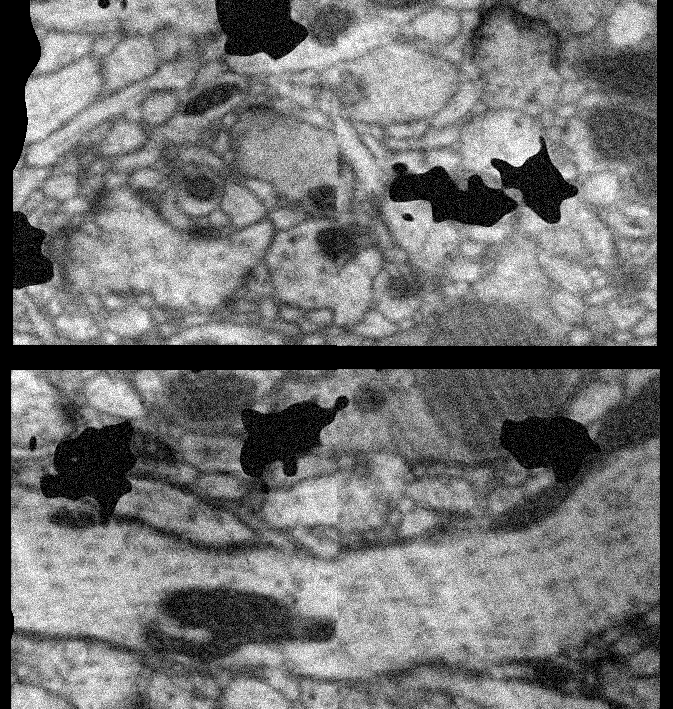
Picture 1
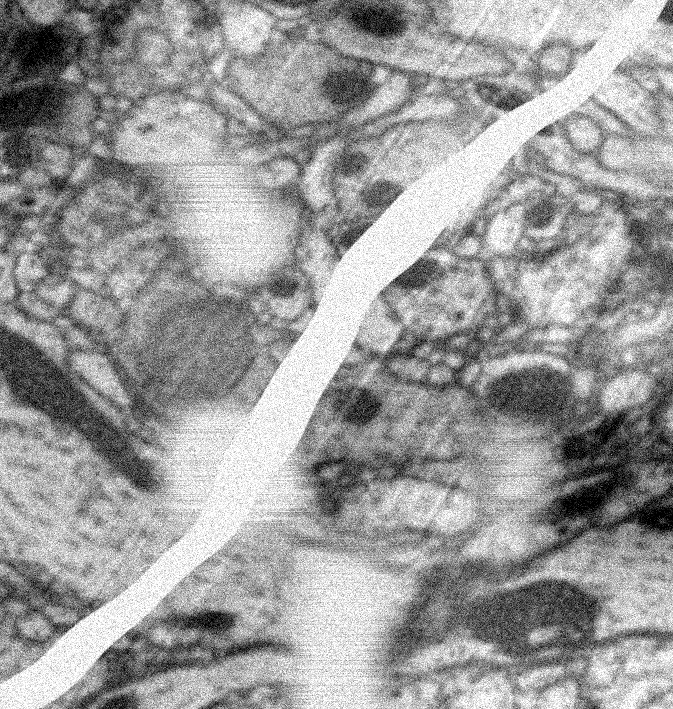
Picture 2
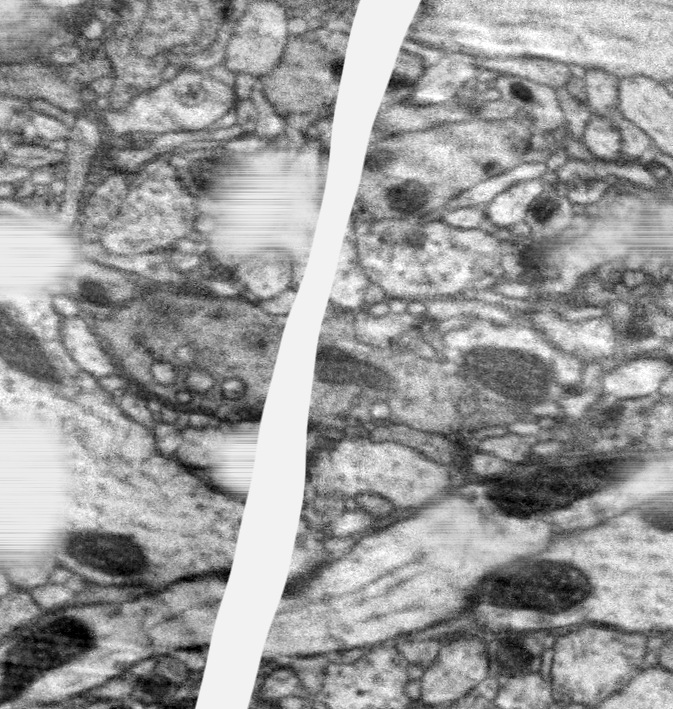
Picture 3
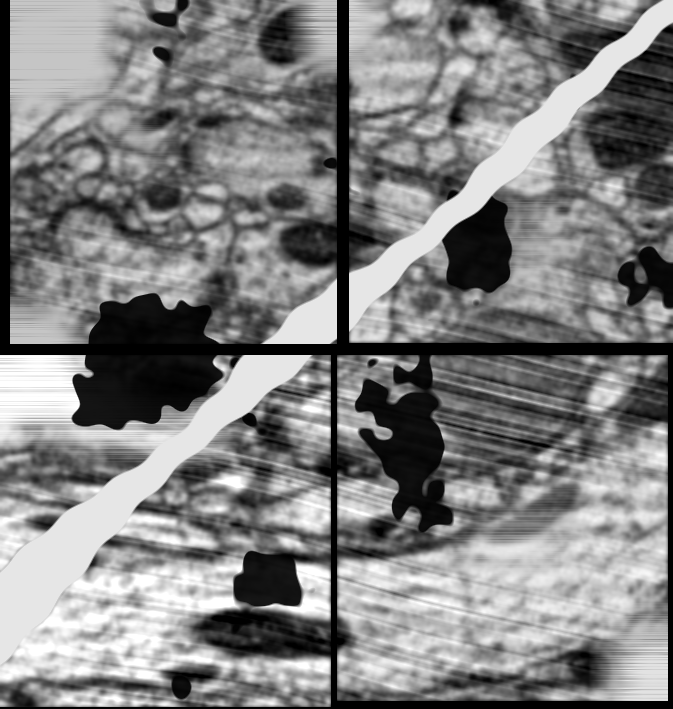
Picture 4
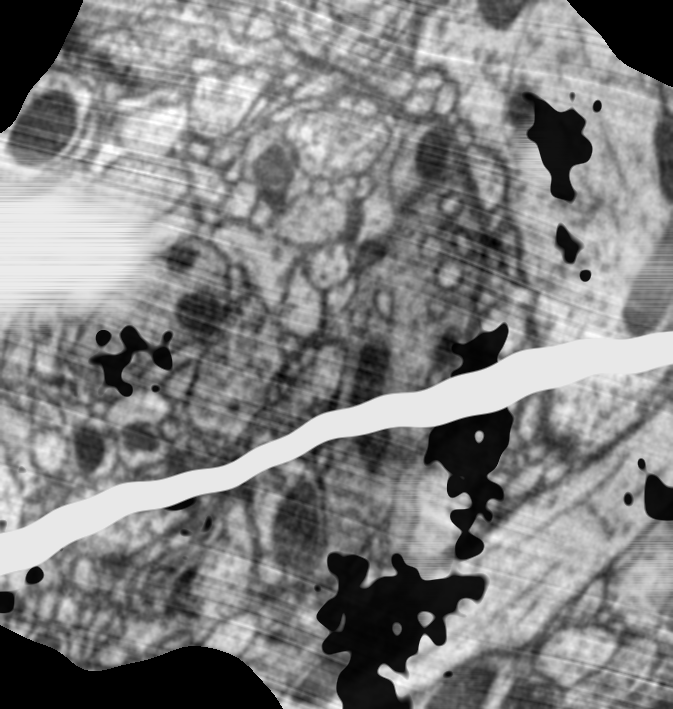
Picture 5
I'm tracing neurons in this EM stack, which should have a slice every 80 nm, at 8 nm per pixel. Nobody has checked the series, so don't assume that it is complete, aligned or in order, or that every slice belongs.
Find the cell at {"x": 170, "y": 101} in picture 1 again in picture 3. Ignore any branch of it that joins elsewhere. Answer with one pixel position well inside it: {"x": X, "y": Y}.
{"x": 602, "y": 140}

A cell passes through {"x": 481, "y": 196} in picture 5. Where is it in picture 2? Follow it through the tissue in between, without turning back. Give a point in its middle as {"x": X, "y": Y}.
{"x": 94, "y": 367}

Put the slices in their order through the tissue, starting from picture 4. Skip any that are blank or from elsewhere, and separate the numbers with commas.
4, 1, 2, 3, 5

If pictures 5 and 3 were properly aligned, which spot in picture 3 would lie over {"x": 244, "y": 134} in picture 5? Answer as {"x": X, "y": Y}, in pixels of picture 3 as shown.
{"x": 209, "y": 135}

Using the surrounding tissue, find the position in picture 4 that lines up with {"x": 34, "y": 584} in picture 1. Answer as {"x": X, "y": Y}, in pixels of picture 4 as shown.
{"x": 48, "y": 634}

